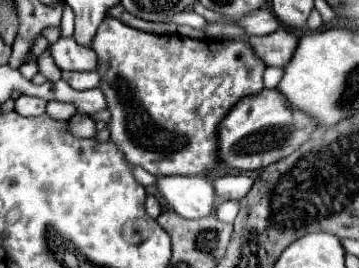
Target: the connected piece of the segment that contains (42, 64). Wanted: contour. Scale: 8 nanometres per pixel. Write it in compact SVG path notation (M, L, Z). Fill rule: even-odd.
M49 47L38 56L38 68L40 68L40 74L44 74L50 82L60 80L60 68L54 64Z

